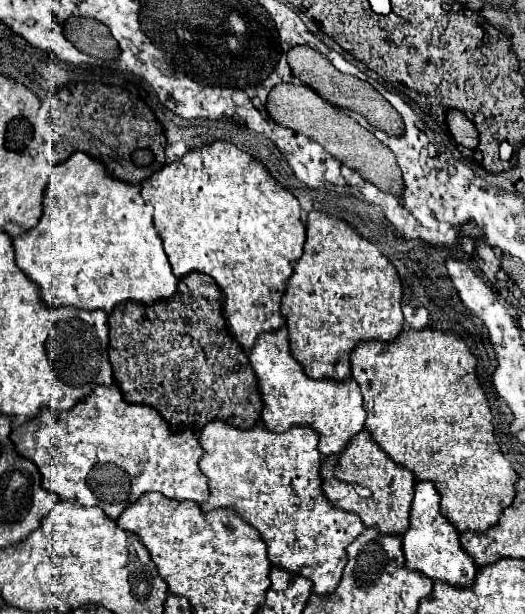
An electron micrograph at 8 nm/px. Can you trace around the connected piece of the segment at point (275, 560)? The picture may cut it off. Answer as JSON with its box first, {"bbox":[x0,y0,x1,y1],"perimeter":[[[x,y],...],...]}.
{"bbox":[198,421,364,595],"perimeter":[[[210,421],[210,425],[204,425],[198,431],[198,439],[204,449],[200,471],[208,477],[210,489],[210,497],[200,505],[202,511],[234,507],[246,523],[260,531],[272,565],[310,579],[314,583],[314,593],[318,595],[334,593],[346,565],[346,547],[364,531],[364,523],[358,515],[340,511],[326,499],[320,477],[322,459],[318,451],[318,433],[302,425],[294,425],[284,433],[274,433],[260,423],[254,425],[254,429],[234,429],[222,421]]]}

